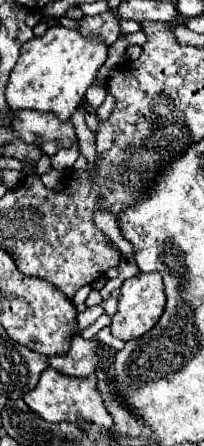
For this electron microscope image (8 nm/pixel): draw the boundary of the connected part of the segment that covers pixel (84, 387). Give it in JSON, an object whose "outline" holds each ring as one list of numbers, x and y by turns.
{"outline":[[47,367,41,373,39,385,33,391,29,391,23,397,23,401,29,405,31,411,41,415,49,423,87,421,87,423,93,423,93,425,99,425,99,427,105,427,105,429,113,427,113,417,109,415,107,407,103,405,103,399,99,395,99,391,97,391,95,373,89,375,89,377,83,377,83,379,75,379,75,377,67,377,67,375,59,373,59,371,55,371,53,367]]}

